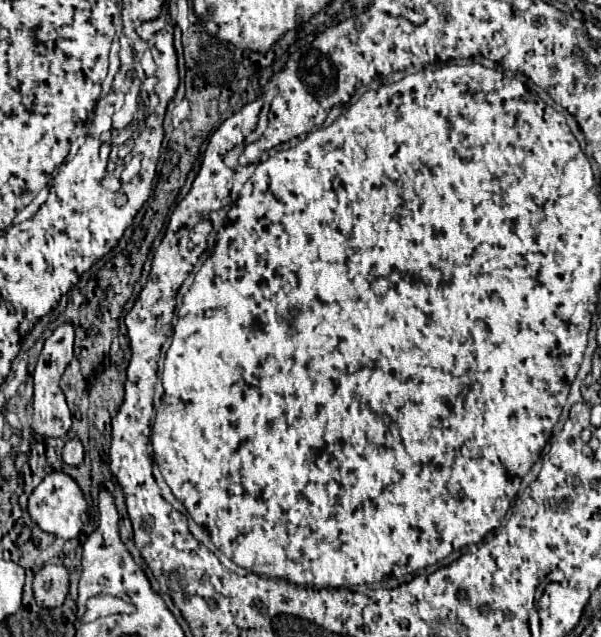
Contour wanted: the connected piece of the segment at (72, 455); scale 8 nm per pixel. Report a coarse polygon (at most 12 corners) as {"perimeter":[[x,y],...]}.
{"perimeter":[[69,440],[63,448],[63,462],[77,464],[85,458],[83,442]]}

